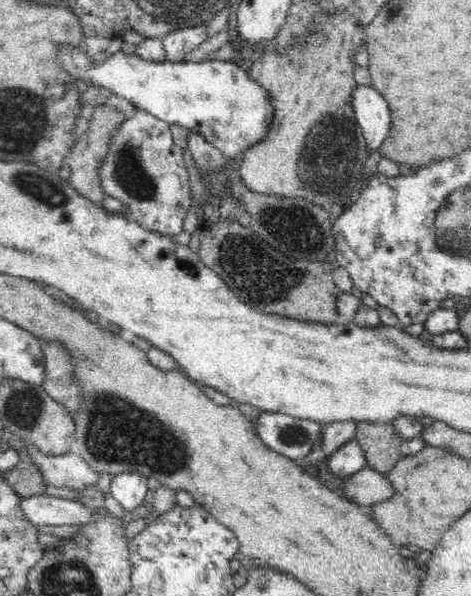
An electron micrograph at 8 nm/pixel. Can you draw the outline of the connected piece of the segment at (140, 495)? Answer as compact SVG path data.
M122 472L112 475L111 492L113 497L123 508L125 515L137 506L145 503L148 491L148 478L137 472Z

